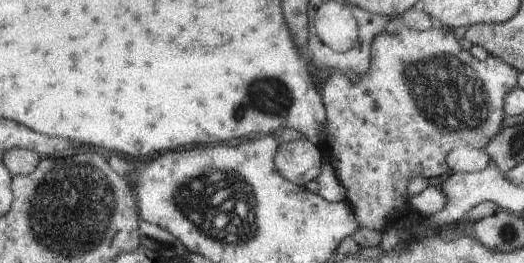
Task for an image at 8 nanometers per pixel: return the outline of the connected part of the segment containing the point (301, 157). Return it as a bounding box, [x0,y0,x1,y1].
[274,137,325,186]

